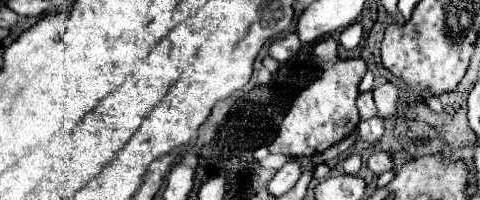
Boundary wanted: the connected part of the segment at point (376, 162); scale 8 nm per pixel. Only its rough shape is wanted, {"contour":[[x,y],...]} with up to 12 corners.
{"contour":[[375,152],[367,158],[373,174],[393,170],[389,152]]}

